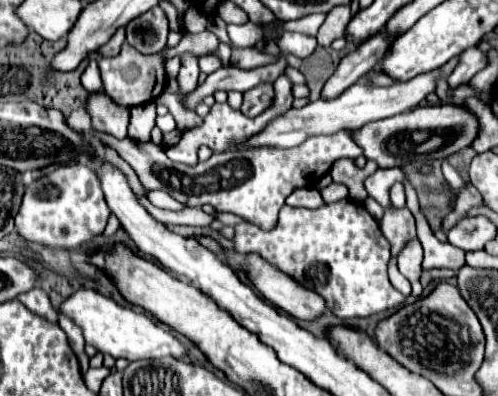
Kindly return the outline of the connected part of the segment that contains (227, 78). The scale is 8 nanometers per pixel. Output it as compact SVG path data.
M268 64L268 66L260 66L260 68L252 68L252 70L244 70L244 68L218 68L216 72L212 72L206 82L202 86L198 86L192 94L186 96L186 106L190 110L194 110L196 104L202 102L204 96L216 92L216 90L238 90L238 92L246 92L250 88L256 88L260 84L274 84L276 78L282 74L284 64Z

